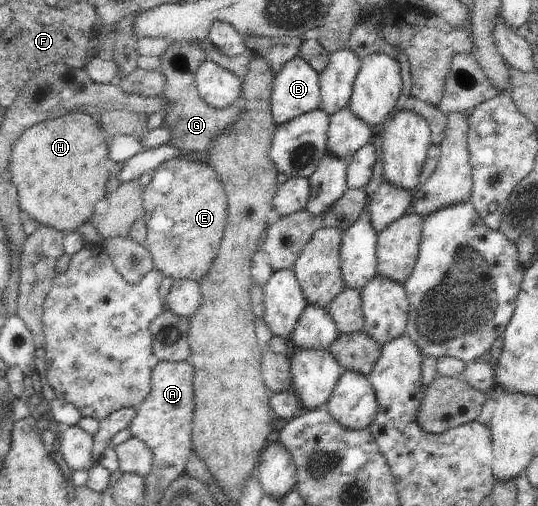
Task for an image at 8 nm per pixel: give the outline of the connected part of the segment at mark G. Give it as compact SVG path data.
M183 39L175 41L165 49L159 57L161 61L159 70L165 75L166 83L163 96L170 103L163 125L172 128L172 139L169 143L182 149L194 152L207 152L211 144L219 140L219 136L225 132L234 122L240 120L246 111L241 103L236 103L224 109L216 109L209 106L199 95L195 82L195 73L198 66L206 60L205 51L197 41Z

